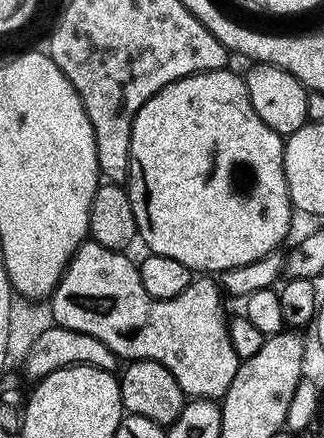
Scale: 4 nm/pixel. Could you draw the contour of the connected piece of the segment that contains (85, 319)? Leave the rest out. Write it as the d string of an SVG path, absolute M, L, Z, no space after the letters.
M93 241L81 243L48 300L53 322L76 333L90 334L106 345L119 360L151 359L164 365L164 369L176 377L176 385L180 385L188 397L221 400L228 385L232 385L232 377L236 377L240 360L230 340L228 314L222 308L224 295L219 284L215 280L213 283L210 277L194 277L184 293L171 299L157 299L148 293L148 289L144 289L138 263L128 256L120 251L102 248Z

